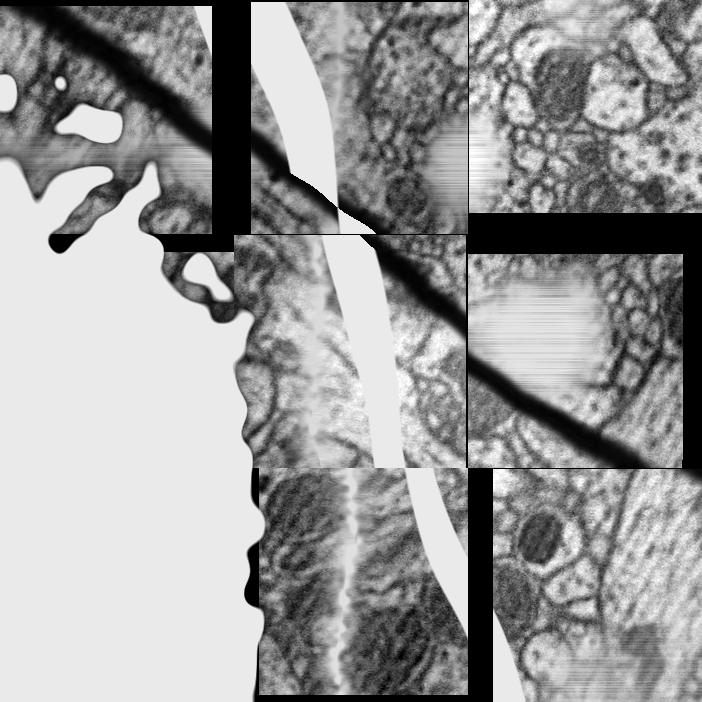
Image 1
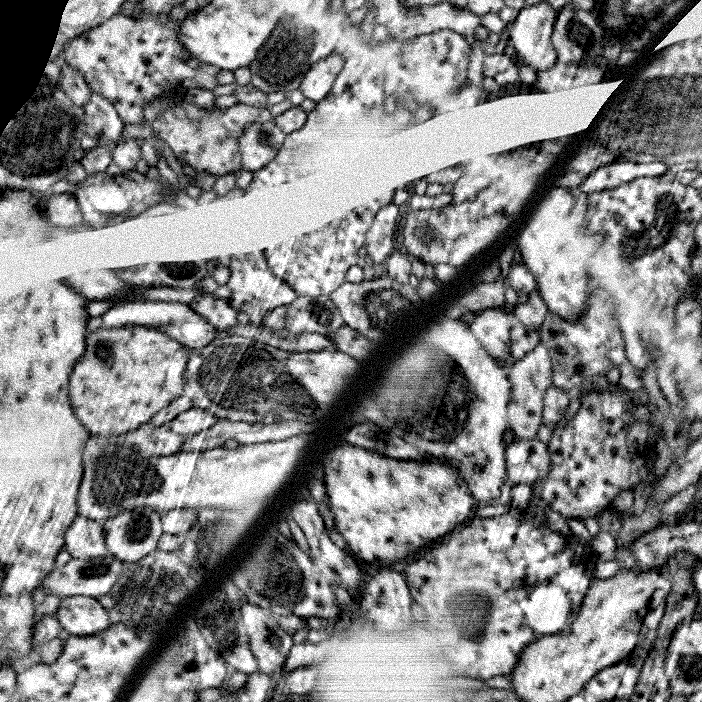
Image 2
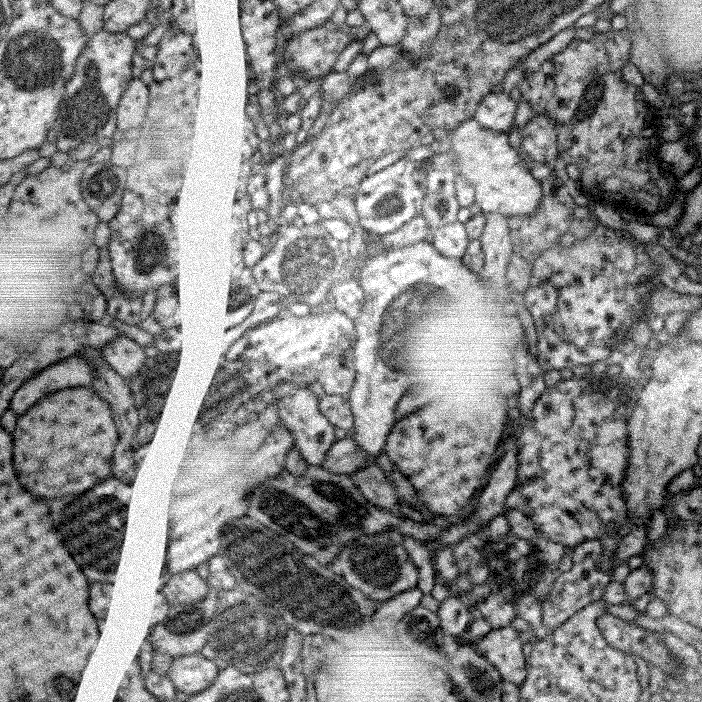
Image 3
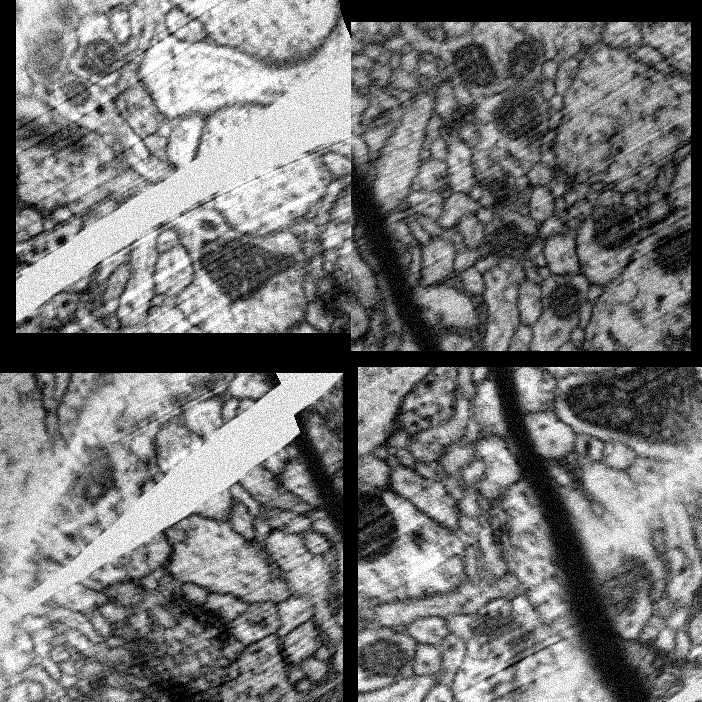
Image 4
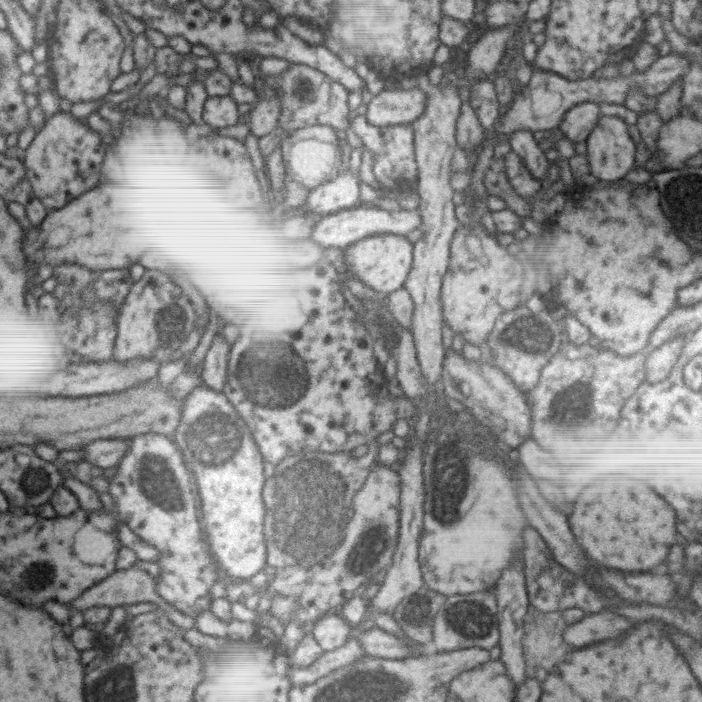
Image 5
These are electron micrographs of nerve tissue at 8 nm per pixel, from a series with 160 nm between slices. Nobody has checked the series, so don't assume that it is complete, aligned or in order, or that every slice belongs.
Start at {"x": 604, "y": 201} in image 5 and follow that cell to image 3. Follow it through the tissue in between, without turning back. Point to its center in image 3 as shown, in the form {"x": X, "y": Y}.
{"x": 49, "y": 219}

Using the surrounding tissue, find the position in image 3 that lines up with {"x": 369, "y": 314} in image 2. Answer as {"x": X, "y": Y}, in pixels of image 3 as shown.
{"x": 274, "y": 275}

